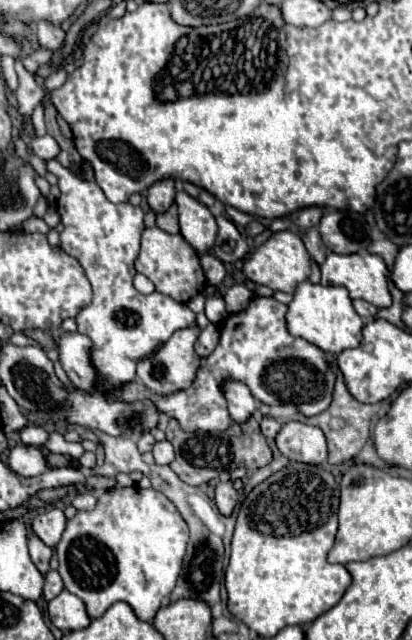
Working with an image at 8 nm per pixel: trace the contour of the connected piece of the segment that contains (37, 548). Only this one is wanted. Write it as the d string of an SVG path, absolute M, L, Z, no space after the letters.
M32 534L30 536L30 540L28 540L28 546L30 546L30 556L32 556L32 562L36 564L36 568L42 572L42 574L46 574L50 568L48 568L48 564L50 564L50 558L52 558L52 548L50 546L46 546L36 534Z

